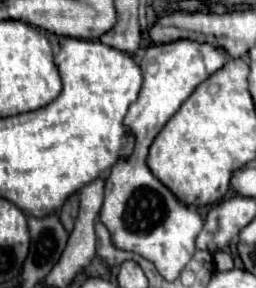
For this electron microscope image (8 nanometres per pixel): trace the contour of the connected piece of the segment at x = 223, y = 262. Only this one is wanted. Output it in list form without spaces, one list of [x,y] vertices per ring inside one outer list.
[[[226,252],[214,254],[214,262],[216,262],[216,270],[218,270],[218,272],[224,272],[224,270],[232,270],[232,268],[234,268],[234,260],[232,260],[232,256],[226,254]]]

